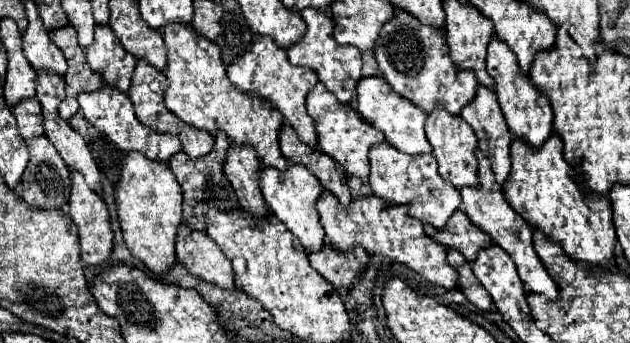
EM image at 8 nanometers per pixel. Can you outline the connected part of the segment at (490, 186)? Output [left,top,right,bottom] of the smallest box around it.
[460,151,560,301]

